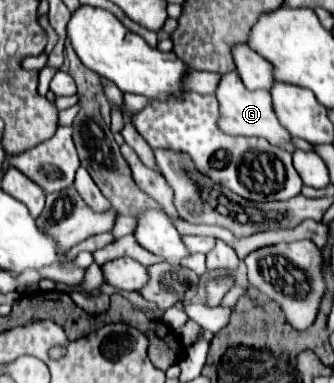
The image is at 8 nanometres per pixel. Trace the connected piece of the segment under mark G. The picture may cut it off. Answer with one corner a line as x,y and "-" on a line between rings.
229,72
221,78
219,88
217,88
217,100
219,100
219,110
221,110
221,120
219,126
223,132
233,134
233,136
257,136
257,138
265,138
269,144
285,150
285,152
295,152
295,144
293,144
293,136
285,130
285,126
281,126
275,110
273,110
273,102
271,102
271,94
267,90
247,90
239,78
237,72

